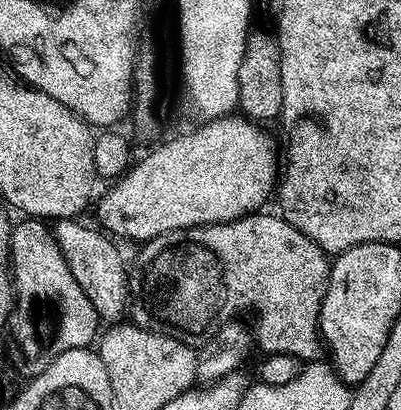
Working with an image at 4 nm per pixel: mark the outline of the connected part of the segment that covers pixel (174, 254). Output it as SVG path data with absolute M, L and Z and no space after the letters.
M255 212L245 214L243 218L235 218L233 222L213 222L211 226L190 226L186 230L170 230L166 234L161 234L150 239L141 247L142 250L138 254L138 259L132 262L128 270L128 314L135 323L145 324L147 327L157 327L161 333L166 334L170 338L188 344L189 346L198 348L207 340L214 337L219 330L227 325L226 322L230 318L230 314L242 314L245 310L250 310L250 314L254 317L254 326L252 325L252 338L262 349L263 355L267 354L291 354L303 360L314 360L319 357L318 353L323 353L324 342L320 337L318 329L318 321L320 320L320 312L322 311L322 301L326 295L326 286L330 283L331 259L326 251L321 250L312 240L308 240L308 236L304 236L292 224L288 224L286 219L277 213L266 214L267 212Z

